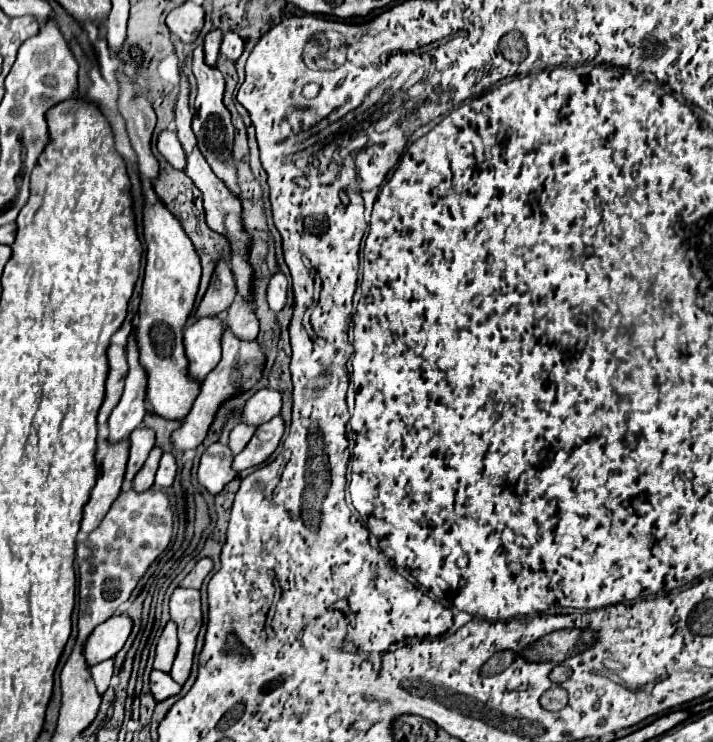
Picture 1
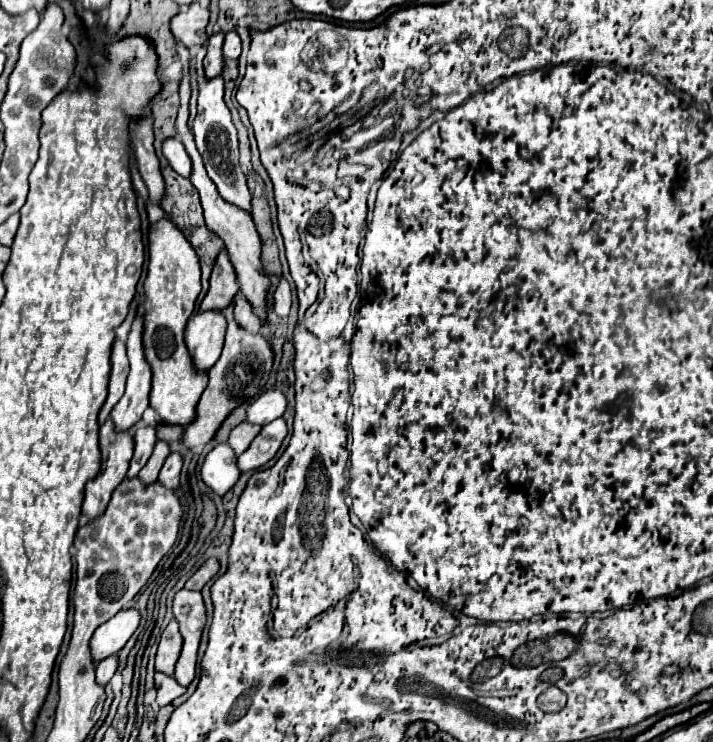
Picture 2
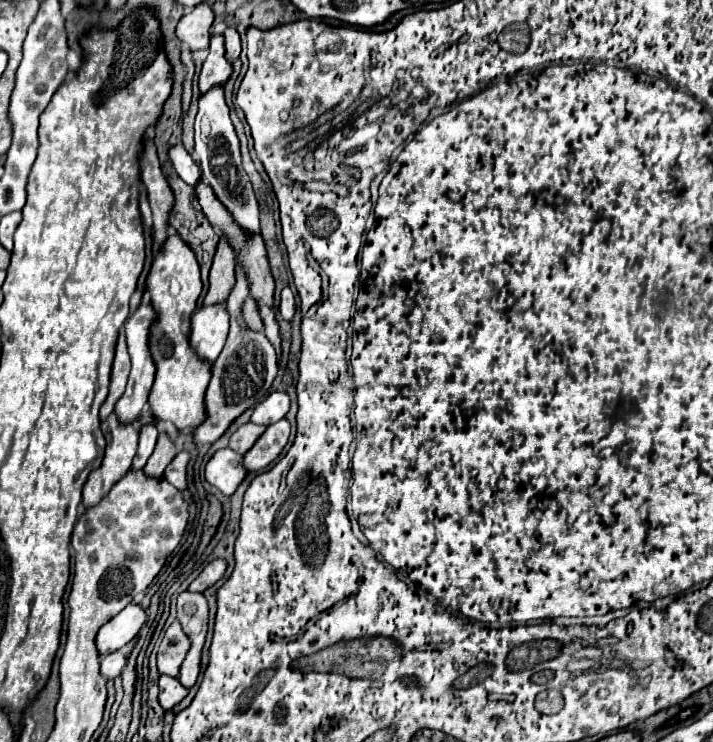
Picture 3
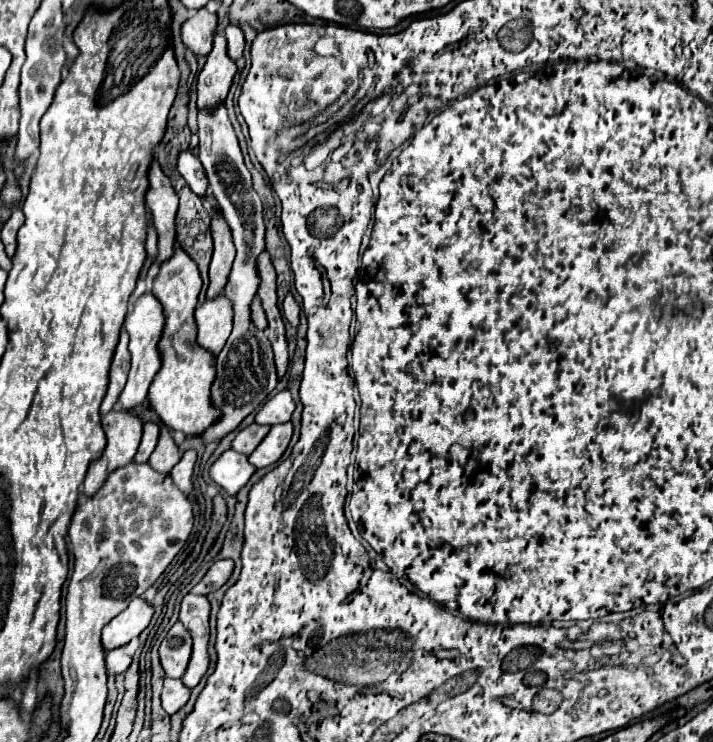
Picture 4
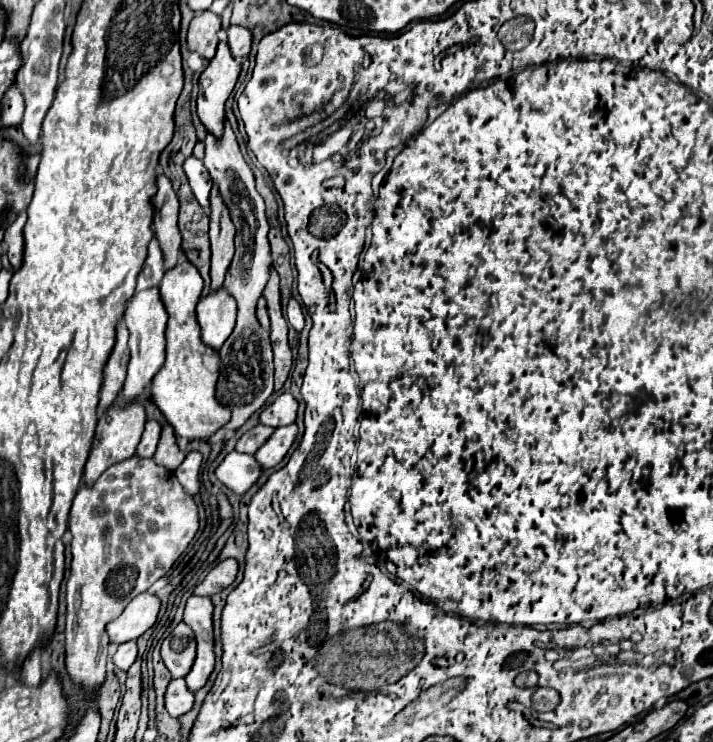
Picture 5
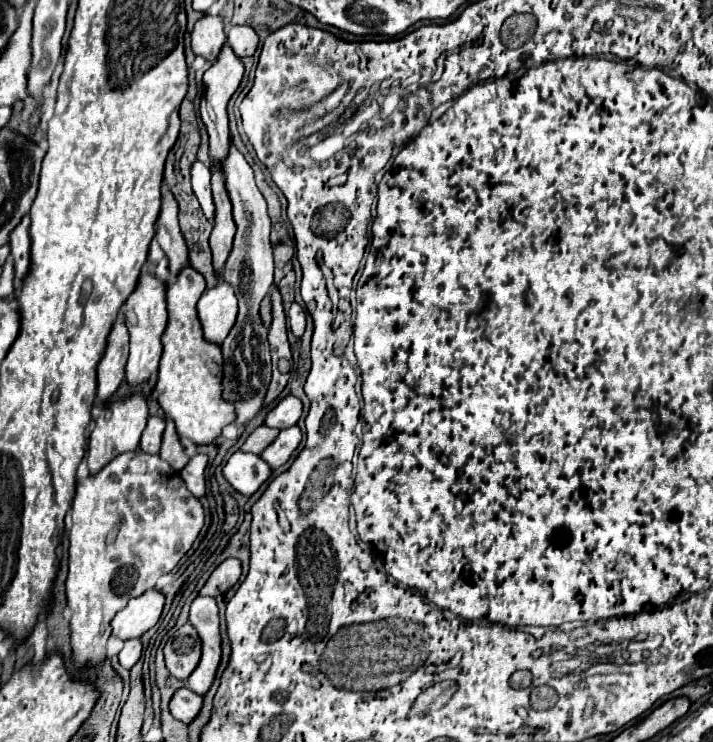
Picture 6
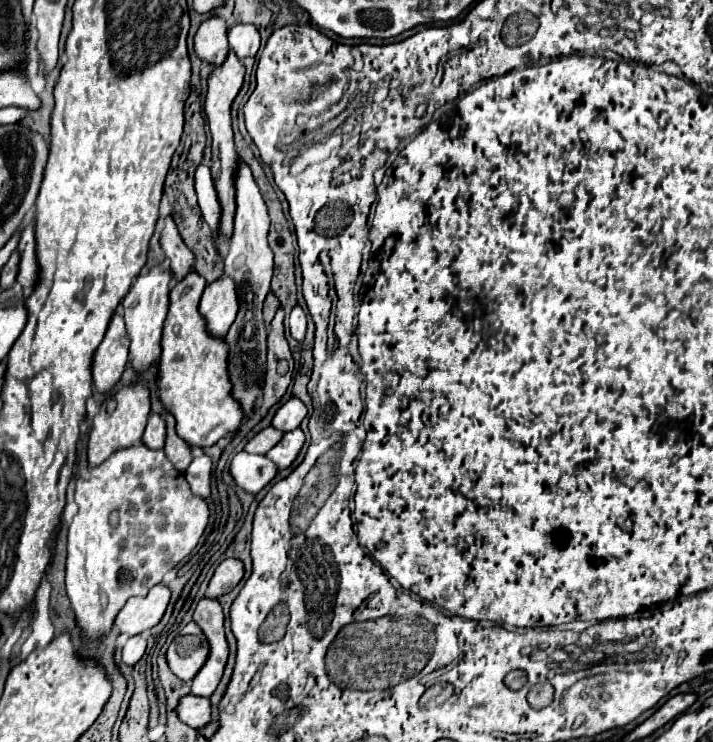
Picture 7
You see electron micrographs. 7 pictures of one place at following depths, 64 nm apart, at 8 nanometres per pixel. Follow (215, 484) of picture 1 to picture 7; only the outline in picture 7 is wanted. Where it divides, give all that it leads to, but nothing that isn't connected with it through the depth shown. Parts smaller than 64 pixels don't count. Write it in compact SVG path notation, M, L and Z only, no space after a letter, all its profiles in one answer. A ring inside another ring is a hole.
M238 452L230 464L230 476L248 494L258 494L274 476L278 468L266 456Z

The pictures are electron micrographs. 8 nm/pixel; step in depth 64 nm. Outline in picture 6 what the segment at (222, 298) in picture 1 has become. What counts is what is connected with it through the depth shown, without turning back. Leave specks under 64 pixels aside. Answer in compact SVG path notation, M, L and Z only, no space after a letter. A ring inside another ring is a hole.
M212 168L212 198L216 204L216 218L214 218L214 228L210 234L210 248L212 248L212 262L216 268L216 274L220 276L228 260L228 252L232 252L236 226L232 220L232 206L228 200L228 192L224 188L224 178L220 176L218 168Z

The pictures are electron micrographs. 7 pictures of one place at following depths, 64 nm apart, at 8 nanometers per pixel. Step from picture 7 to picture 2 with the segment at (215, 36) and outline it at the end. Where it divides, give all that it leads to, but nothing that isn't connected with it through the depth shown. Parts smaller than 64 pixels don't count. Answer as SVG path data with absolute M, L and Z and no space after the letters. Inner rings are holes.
M192 2L188 8L182 8L170 20L172 34L188 48L200 46L204 42L206 24L208 24L208 8L198 6L198 2Z

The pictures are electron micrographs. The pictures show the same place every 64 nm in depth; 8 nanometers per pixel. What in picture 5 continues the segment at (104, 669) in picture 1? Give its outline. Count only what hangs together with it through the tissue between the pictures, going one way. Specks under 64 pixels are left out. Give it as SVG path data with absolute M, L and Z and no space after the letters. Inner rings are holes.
M124 642L118 646L116 654L112 656L112 664L118 670L128 670L136 660L136 642Z

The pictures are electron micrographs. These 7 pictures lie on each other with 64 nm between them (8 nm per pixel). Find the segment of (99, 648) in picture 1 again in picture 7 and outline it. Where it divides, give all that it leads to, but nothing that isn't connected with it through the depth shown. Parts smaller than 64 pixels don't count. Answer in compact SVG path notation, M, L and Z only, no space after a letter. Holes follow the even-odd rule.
M162 584L152 586L146 596L130 598L126 602L126 606L118 612L114 620L114 628L126 636L136 636L142 634L144 630L154 628L164 616L168 600L170 600L170 590L166 586Z

